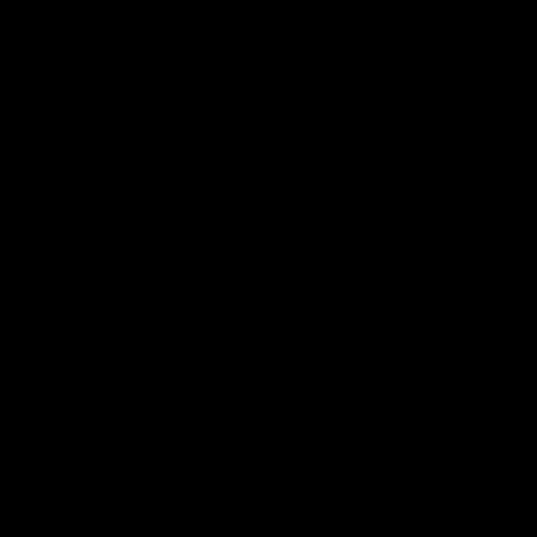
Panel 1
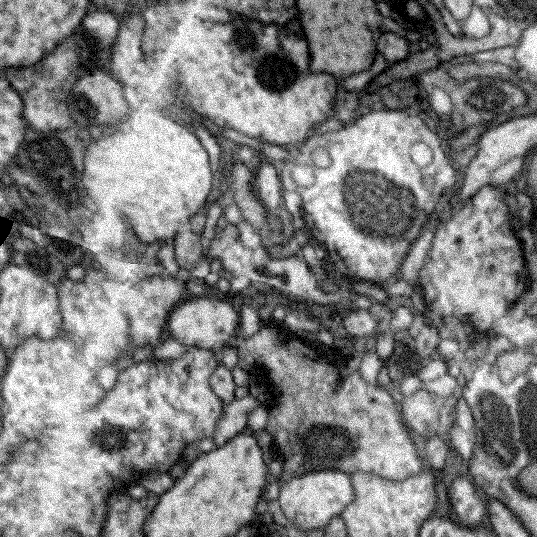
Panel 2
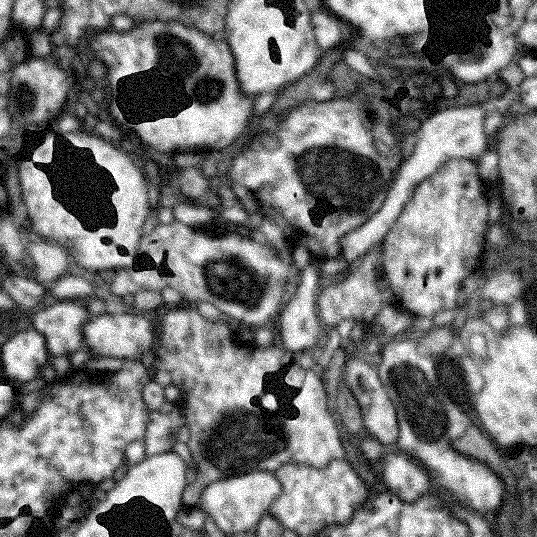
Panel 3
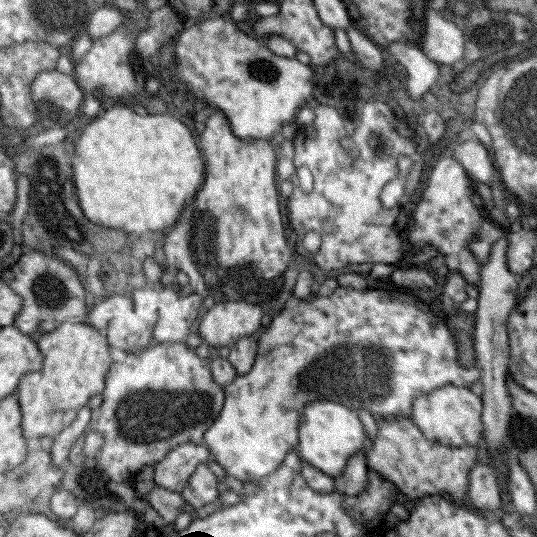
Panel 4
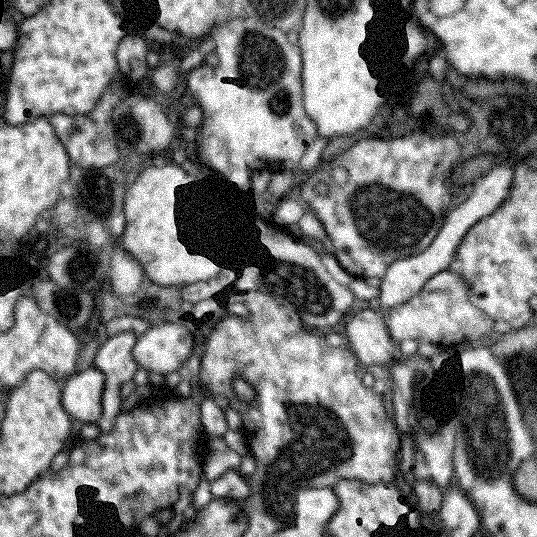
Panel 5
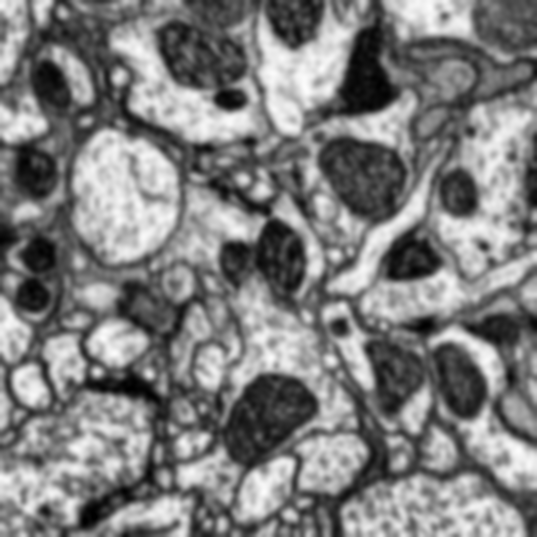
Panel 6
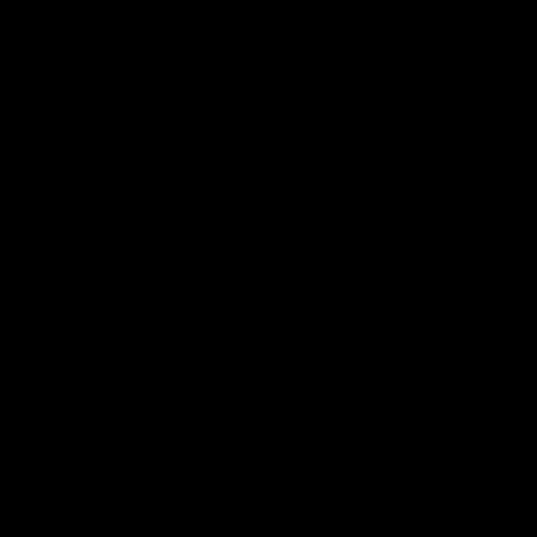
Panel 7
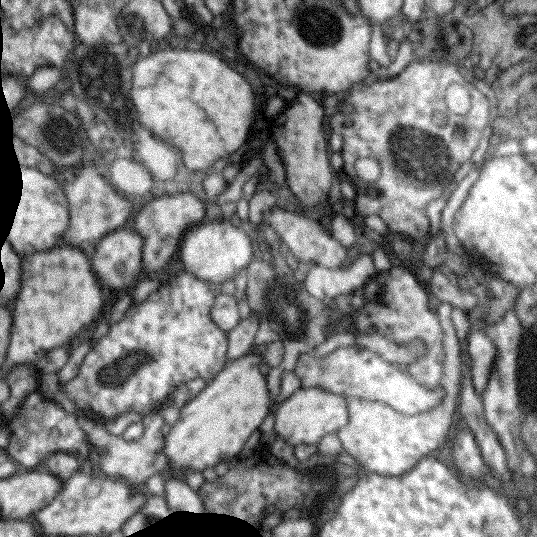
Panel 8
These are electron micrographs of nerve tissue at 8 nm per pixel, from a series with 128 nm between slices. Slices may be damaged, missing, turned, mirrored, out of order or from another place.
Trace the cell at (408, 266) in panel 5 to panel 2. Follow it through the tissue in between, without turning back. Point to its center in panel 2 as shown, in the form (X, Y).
(502, 150)

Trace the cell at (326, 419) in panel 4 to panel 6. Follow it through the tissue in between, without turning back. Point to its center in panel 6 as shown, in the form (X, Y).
(263, 491)

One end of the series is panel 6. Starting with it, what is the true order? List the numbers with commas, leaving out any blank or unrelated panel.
6, 5, 3, 2, 8, 4

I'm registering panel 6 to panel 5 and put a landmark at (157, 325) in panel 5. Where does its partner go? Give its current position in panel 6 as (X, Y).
(122, 313)

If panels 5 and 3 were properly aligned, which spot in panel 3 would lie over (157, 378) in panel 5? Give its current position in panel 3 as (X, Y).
(97, 362)

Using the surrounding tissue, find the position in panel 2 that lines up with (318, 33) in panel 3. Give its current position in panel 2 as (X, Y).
(383, 40)

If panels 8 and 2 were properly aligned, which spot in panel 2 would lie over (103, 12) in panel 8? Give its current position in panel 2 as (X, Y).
(54, 93)

